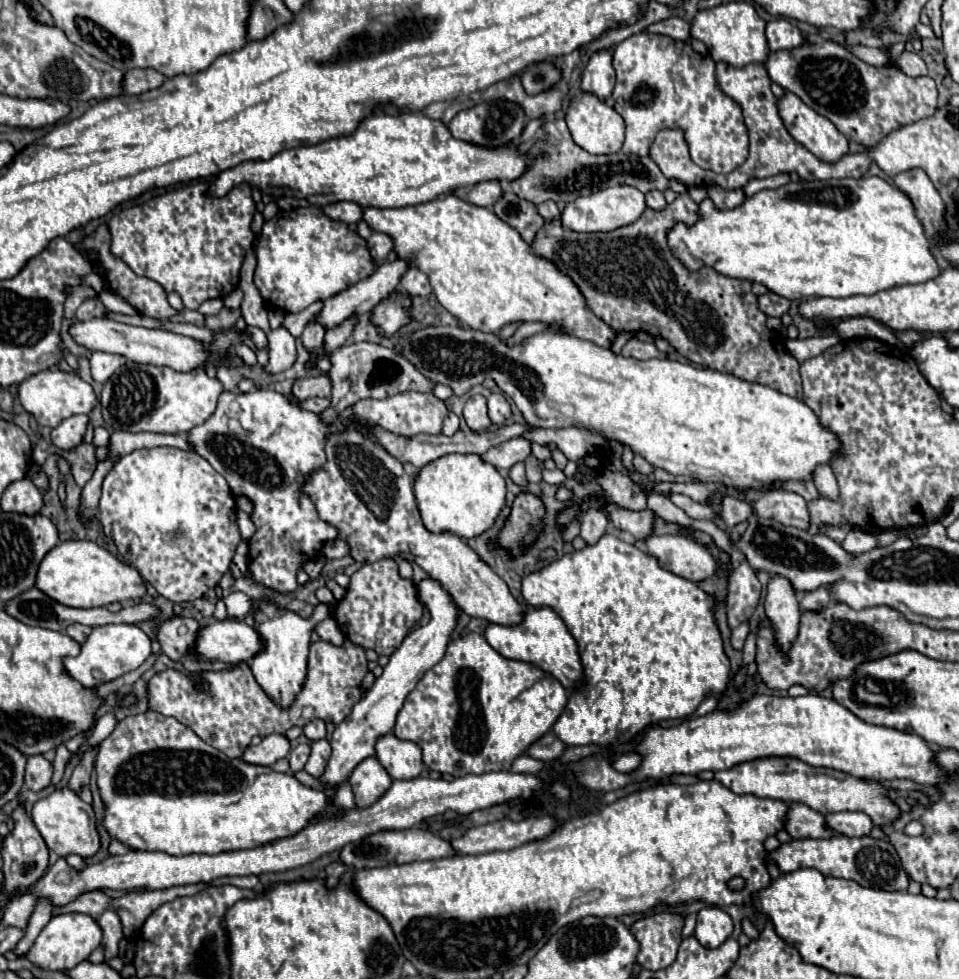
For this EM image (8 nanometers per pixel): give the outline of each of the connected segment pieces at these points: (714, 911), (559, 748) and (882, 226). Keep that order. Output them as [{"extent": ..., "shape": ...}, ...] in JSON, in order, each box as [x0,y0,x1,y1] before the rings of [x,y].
[{"extent":[694,906,732,948],"shape":[[[706,906],[698,912],[698,922],[694,936],[698,942],[706,948],[718,948],[726,938],[732,934],[732,918],[716,908],[716,906]]]},{"extent":[526,732,566,762],"shape":[[[546,732],[540,740],[536,740],[534,744],[528,746],[526,754],[530,758],[536,758],[536,760],[542,760],[542,762],[552,762],[552,760],[562,756],[564,748],[566,746],[558,740],[558,736],[554,732]]]},{"extent":[668,176,940,300],"shape":[[[862,176],[862,178],[840,178],[840,180],[798,180],[798,182],[788,182],[786,186],[780,186],[776,190],[760,190],[754,196],[746,196],[744,202],[732,210],[718,210],[710,198],[704,198],[698,208],[698,220],[688,226],[684,222],[676,222],[668,234],[668,248],[670,252],[692,272],[700,270],[702,266],[714,268],[718,274],[728,276],[728,278],[742,278],[750,282],[758,282],[766,286],[770,292],[776,292],[788,300],[802,300],[810,296],[830,296],[830,298],[848,298],[856,294],[866,294],[870,296],[872,292],[904,286],[904,284],[920,284],[930,278],[936,278],[940,268],[938,260],[934,258],[930,250],[930,242],[924,236],[924,228],[920,220],[916,220],[916,214],[912,212],[912,202],[894,186],[884,182],[880,176]]]}]

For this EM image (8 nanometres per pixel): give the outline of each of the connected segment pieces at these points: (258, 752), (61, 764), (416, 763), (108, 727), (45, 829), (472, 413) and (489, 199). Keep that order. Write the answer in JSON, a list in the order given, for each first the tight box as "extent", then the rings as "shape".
[{"extent":[242,734,290,766],"shape":[[[270,734],[264,736],[258,746],[248,746],[242,758],[250,764],[260,766],[274,766],[280,758],[286,758],[290,752],[290,740],[284,734]]]},{"extent":[51,744,71,785],"shape":[[[61,744],[55,749],[55,758],[53,764],[53,776],[51,784],[57,785],[63,778],[67,760],[70,758],[71,753],[68,751],[64,744]]]},{"extent":[376,732,422,780],"shape":[[[392,732],[386,734],[386,736],[382,736],[376,742],[376,758],[380,760],[380,764],[386,768],[386,772],[394,780],[410,780],[410,778],[420,776],[420,772],[422,772],[422,750],[414,742],[396,738]]]},{"extent":[78,712,116,754],"shape":[[[108,712],[108,714],[104,714],[100,720],[98,720],[98,724],[96,724],[96,728],[94,728],[94,734],[90,736],[90,740],[78,750],[78,754],[80,752],[84,752],[84,748],[88,748],[88,744],[100,744],[104,738],[108,738],[110,736],[110,732],[114,730],[114,726],[116,726],[116,716],[114,716],[114,712]]]},{"extent":[30,786,100,858],"shape":[[[64,786],[62,790],[54,790],[46,798],[40,798],[32,806],[30,816],[32,816],[32,822],[36,824],[38,832],[42,834],[46,846],[62,858],[68,854],[78,854],[82,858],[88,858],[88,856],[94,856],[100,848],[98,832],[94,826],[92,806],[86,804],[84,800],[80,800],[78,794],[74,790],[70,790],[68,786]]]},{"extent":[464,394,492,432],"shape":[[[482,394],[472,396],[466,406],[464,406],[464,420],[470,430],[474,432],[484,432],[492,426],[488,418],[488,408],[486,408],[486,398]]]},{"extent":[466,180,502,206],"shape":[[[492,180],[492,182],[484,182],[484,184],[474,184],[468,194],[466,200],[474,206],[492,206],[496,204],[496,200],[502,196],[502,186],[500,182]]]}]

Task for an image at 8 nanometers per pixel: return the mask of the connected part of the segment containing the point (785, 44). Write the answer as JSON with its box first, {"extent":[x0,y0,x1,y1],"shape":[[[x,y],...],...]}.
{"extent":[766,20,806,52],"shape":[[[772,20],[766,22],[766,40],[768,40],[768,50],[778,52],[778,50],[792,50],[806,40],[802,38],[802,32],[792,26],[788,20]]]}

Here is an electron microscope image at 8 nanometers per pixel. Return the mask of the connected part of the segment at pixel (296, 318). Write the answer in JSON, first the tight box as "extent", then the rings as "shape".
{"extent":[284,300,324,336],"shape":[[[318,300],[318,302],[310,304],[308,308],[304,308],[304,310],[298,312],[298,314],[286,314],[286,318],[284,318],[284,328],[286,328],[292,336],[300,336],[302,330],[304,330],[304,326],[308,324],[308,320],[310,320],[316,312],[320,312],[322,306],[324,306],[324,302]]]}

